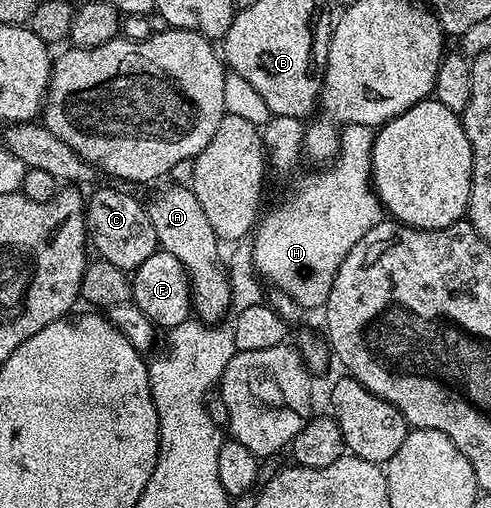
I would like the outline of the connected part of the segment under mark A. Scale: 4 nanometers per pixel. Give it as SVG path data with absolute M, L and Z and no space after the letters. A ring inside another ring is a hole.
M168 184L165 190L147 199L146 209L150 224L154 224L159 249L170 252L170 256L174 256L188 274L195 317L205 324L219 323L223 319L220 317L232 310L232 285L222 254L220 258L221 239L217 238L214 228L210 228L210 220L206 220L206 212L202 212L198 196L194 196L187 186Z

